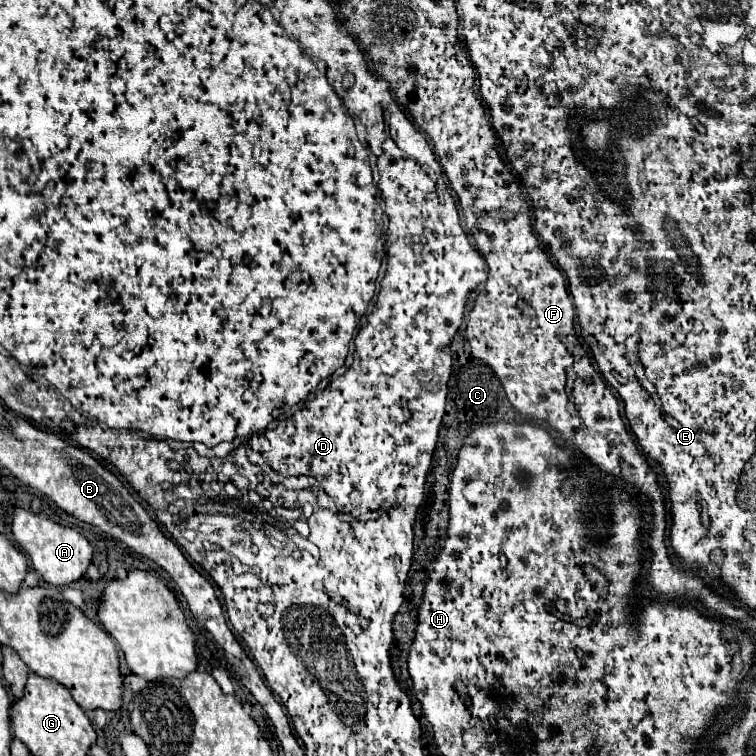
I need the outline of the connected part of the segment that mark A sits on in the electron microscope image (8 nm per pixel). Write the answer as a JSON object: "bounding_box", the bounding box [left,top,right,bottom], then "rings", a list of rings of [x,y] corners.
{"bounding_box":[12,509,92,587],"rings":[[[26,509],[14,511],[14,523],[12,523],[12,535],[14,541],[22,551],[30,555],[34,571],[48,583],[56,587],[66,587],[70,583],[80,581],[86,575],[88,565],[92,563],[92,545],[82,537],[78,531],[58,525],[42,515],[34,515]]]}

